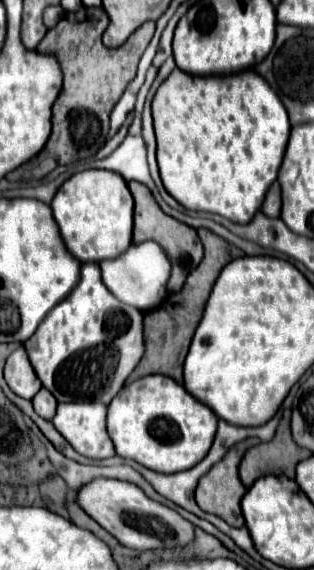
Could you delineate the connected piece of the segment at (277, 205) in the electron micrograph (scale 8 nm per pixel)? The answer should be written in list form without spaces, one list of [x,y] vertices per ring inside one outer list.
[[[274,182],[264,198],[264,204],[262,204],[262,212],[270,218],[278,218],[280,216],[280,208],[282,208],[282,198],[280,198],[280,184]]]

